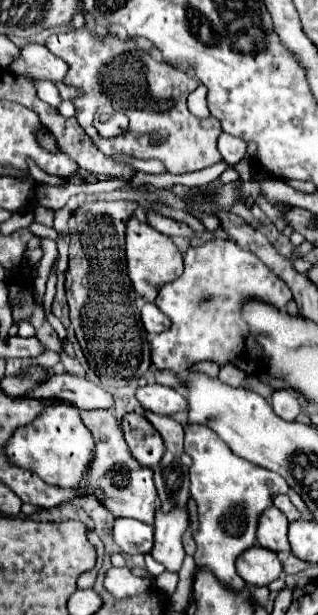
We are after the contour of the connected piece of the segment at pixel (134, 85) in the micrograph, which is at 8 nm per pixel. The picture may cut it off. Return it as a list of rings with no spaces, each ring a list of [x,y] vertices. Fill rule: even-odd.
[[[85,26],[67,34],[51,34],[45,46],[69,64],[65,84],[83,90],[81,98],[71,100],[75,116],[103,154],[129,154],[139,160],[155,158],[161,160],[171,174],[203,170],[221,160],[217,150],[221,124],[217,118],[197,118],[187,110],[187,96],[199,86],[195,76],[169,66],[165,60],[155,60],[147,50],[141,50],[135,40],[95,36]],[[101,104],[111,104],[129,118],[129,128],[123,136],[99,136],[93,126],[93,114]]]

